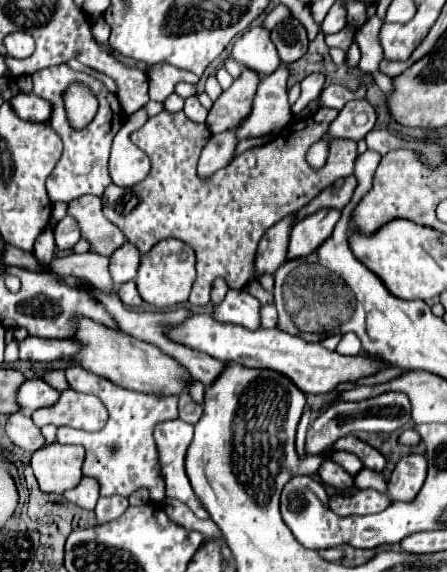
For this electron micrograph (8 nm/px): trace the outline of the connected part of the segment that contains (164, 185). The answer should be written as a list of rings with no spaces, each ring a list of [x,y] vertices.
[[[321,107],[309,119],[293,121],[277,133],[277,139],[261,147],[243,151],[227,167],[218,170],[208,180],[203,180],[197,175],[197,161],[203,147],[211,139],[211,131],[203,123],[193,123],[183,111],[179,113],[161,111],[159,115],[149,117],[149,121],[141,129],[131,133],[131,141],[139,149],[143,149],[151,159],[149,175],[135,187],[135,191],[109,185],[103,193],[103,215],[123,231],[129,243],[137,245],[139,253],[147,253],[157,241],[167,237],[185,241],[197,255],[197,279],[193,283],[189,303],[193,307],[205,307],[211,301],[211,285],[217,277],[223,277],[229,289],[243,289],[249,283],[249,277],[253,277],[253,255],[257,251],[257,241],[261,241],[261,237],[271,225],[307,205],[317,193],[321,193],[321,189],[329,187],[337,179],[353,175],[353,159],[357,157],[357,143],[351,139],[331,139],[329,157],[321,169],[315,171],[307,163],[309,147],[315,141],[323,139],[325,131],[329,129],[337,113],[339,113],[337,109]]]

